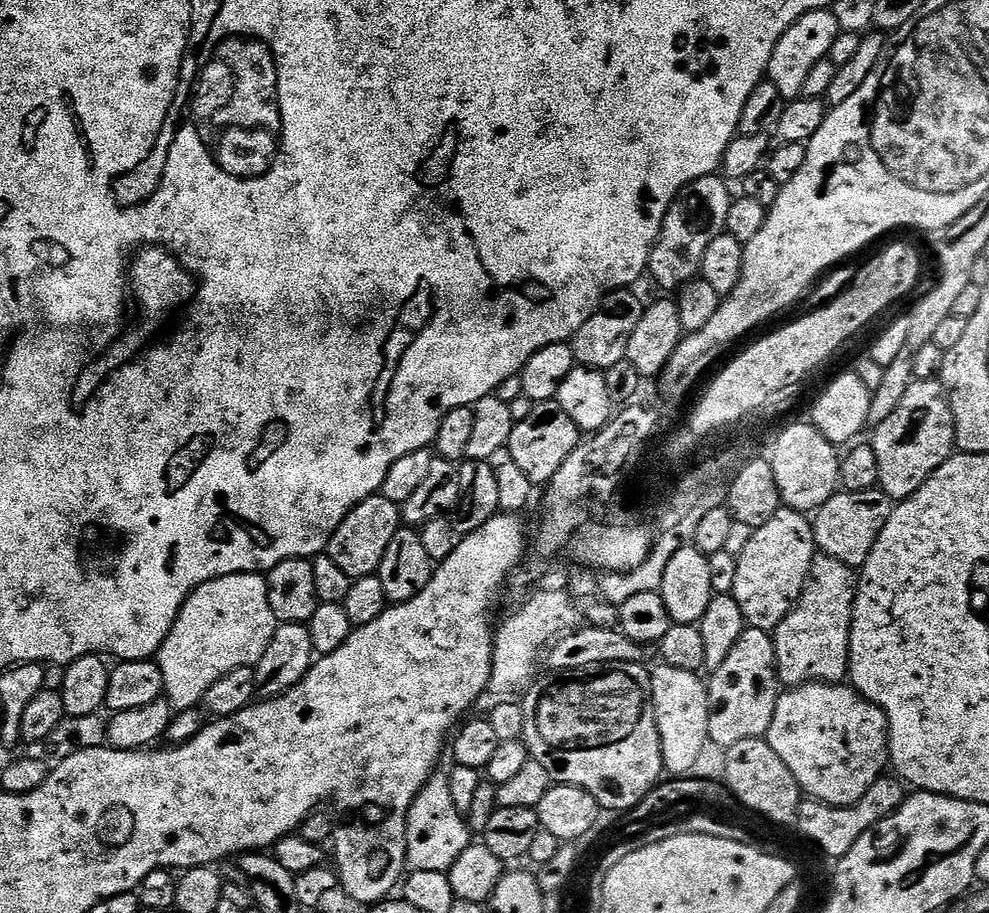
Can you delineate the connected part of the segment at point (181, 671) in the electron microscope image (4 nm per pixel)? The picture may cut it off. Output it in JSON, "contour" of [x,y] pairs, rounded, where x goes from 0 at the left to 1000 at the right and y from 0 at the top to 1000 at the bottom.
{"contour":[[[242,627],[221,631],[197,644],[156,720],[164,734],[166,757],[175,777],[187,780],[199,774],[220,743],[233,738],[233,734],[256,731],[269,716],[280,687],[266,630]]]}

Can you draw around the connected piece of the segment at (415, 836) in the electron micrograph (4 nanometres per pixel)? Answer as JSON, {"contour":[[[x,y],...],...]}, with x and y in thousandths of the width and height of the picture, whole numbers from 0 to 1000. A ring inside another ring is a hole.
{"contour":[[[439,848],[419,874],[411,905],[411,951],[413,955],[443,953],[452,955],[463,944],[475,923],[475,908],[470,890],[459,883],[452,849]],[[446,849],[446,850],[445,850]],[[474,916],[474,917],[473,917]]]}

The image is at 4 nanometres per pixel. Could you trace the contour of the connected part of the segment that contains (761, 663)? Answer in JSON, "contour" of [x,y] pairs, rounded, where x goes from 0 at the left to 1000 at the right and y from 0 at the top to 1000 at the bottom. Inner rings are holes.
{"contour":[[[753,687],[742,703],[742,712],[734,716],[734,725],[719,737],[716,751],[716,808],[728,821],[745,813],[776,807],[783,786],[785,767],[791,757],[785,738],[785,703],[781,692]],[[720,744],[720,745],[719,745]]]}

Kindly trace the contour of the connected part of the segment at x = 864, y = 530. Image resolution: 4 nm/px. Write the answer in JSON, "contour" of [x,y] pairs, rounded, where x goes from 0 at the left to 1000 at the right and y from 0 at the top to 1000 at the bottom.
{"contour":[[[881,535],[875,539],[846,538],[830,556],[825,558],[821,570],[821,584],[825,586],[826,601],[834,609],[847,611],[855,620],[867,624],[874,621],[876,611],[880,611],[880,602],[884,602],[884,594],[888,594],[888,585],[892,585],[892,576],[900,567],[904,549],[892,538]]]}

